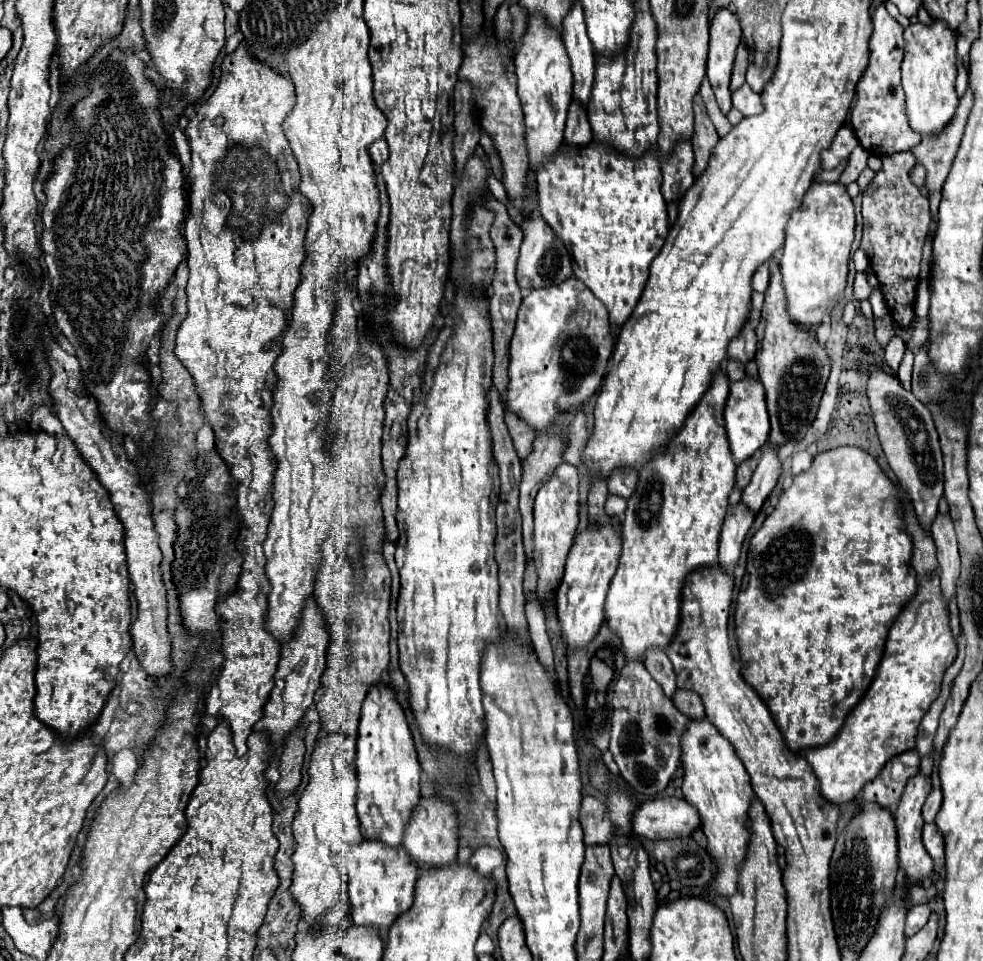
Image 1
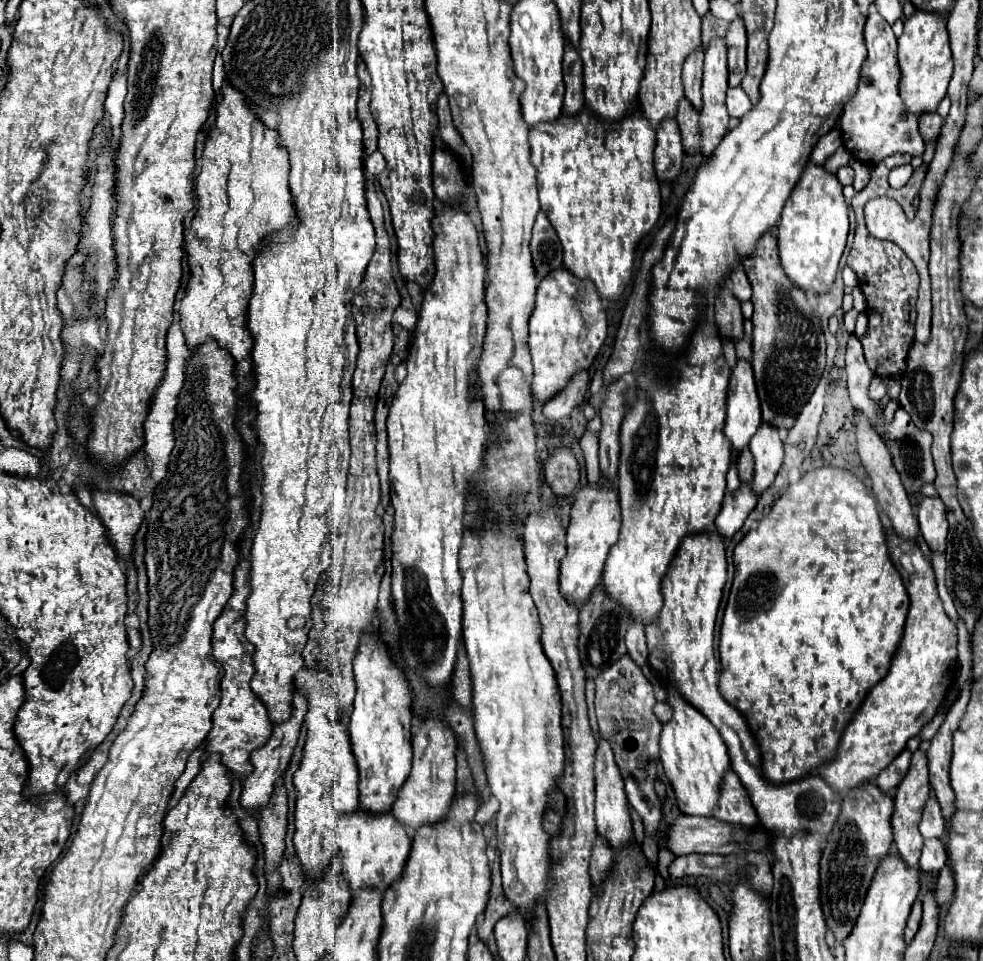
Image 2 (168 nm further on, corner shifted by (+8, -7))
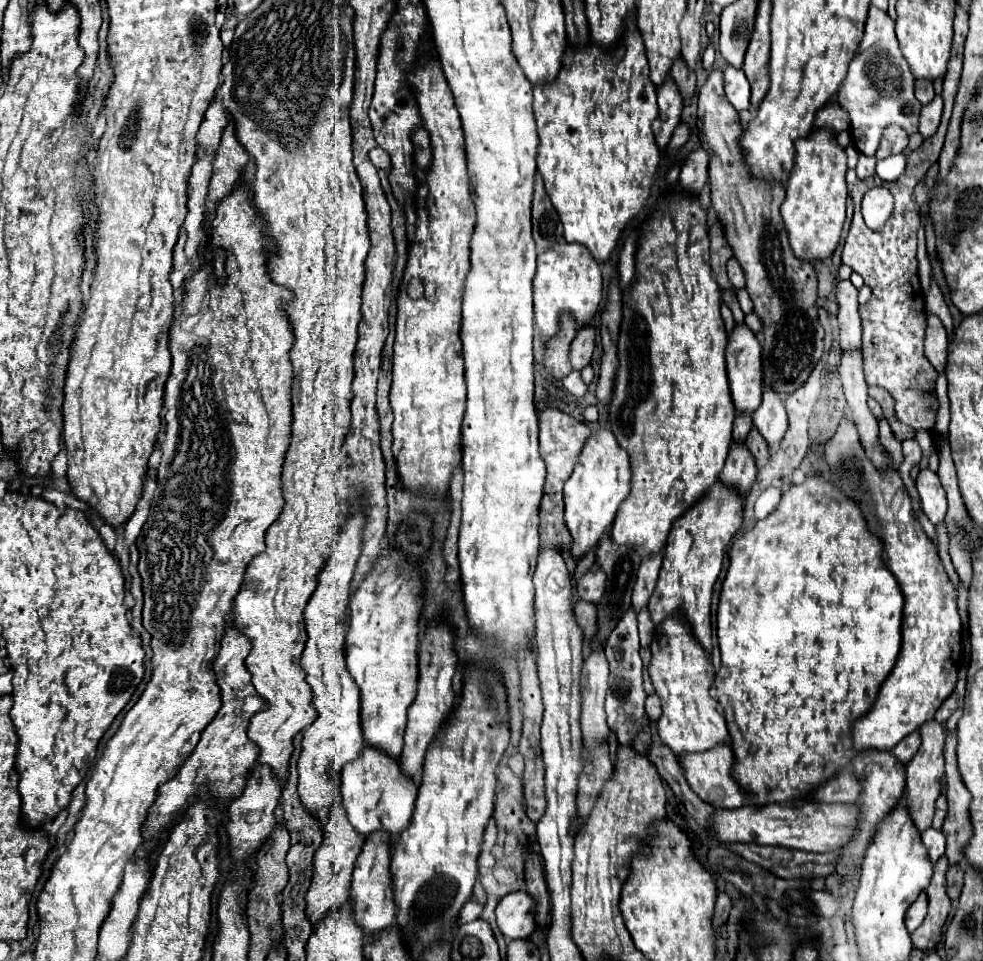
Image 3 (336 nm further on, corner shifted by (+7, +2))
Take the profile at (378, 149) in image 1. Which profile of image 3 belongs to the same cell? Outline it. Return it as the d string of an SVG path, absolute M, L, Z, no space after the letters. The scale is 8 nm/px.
M375 147L373 151L369 151L369 159L371 159L371 163L373 163L377 169L387 169L387 167L391 165L389 153L383 151L381 147Z

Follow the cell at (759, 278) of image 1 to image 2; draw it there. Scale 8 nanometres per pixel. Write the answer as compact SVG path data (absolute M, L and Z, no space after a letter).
M740 266L730 274L730 280L732 280L732 294L734 294L740 302L750 300L752 288L750 288L750 282L748 282L748 278L746 278L746 274L742 272Z

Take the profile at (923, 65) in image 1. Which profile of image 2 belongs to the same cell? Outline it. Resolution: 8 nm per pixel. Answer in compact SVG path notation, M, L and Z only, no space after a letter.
M916 10L910 18L906 18L904 32L898 38L898 64L902 70L900 94L908 110L914 112L916 116L926 110L936 110L940 100L946 96L954 68L948 30L946 30L946 16Z

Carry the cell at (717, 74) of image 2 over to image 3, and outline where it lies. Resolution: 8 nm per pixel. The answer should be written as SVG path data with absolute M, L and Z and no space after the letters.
M711 69L705 85L699 91L699 119L703 133L703 149L709 155L709 187L711 187L711 203L717 213L717 219L723 227L725 239L733 249L733 257L739 261L747 279L747 293L755 305L755 313L763 323L763 389L773 389L777 393L791 395L795 393L811 375L815 365L823 355L823 327L817 315L817 275L811 263L797 259L789 247L787 231L783 227L783 219L779 215L779 207L785 199L785 189L781 185L753 183L749 179L743 153L739 147L741 123L737 111L727 103L723 93L723 71Z

